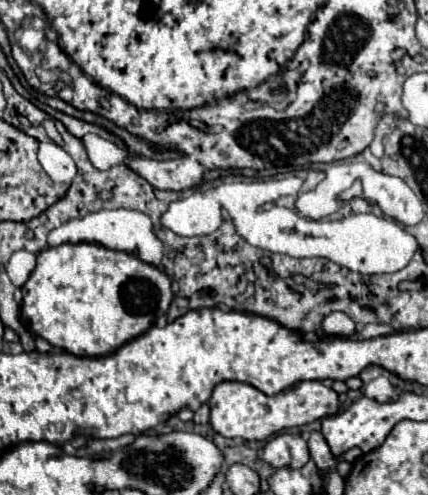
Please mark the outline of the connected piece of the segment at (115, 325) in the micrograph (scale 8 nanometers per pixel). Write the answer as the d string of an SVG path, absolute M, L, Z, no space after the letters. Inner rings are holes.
M68 242L56 248L44 248L36 256L36 268L30 274L28 282L22 286L20 316L32 334L42 336L54 348L82 358L92 358L112 354L120 346L124 346L124 342L130 342L132 338L144 334L156 322L156 318L168 312L172 296L172 282L160 268L142 262L132 254L114 252L100 244Z

